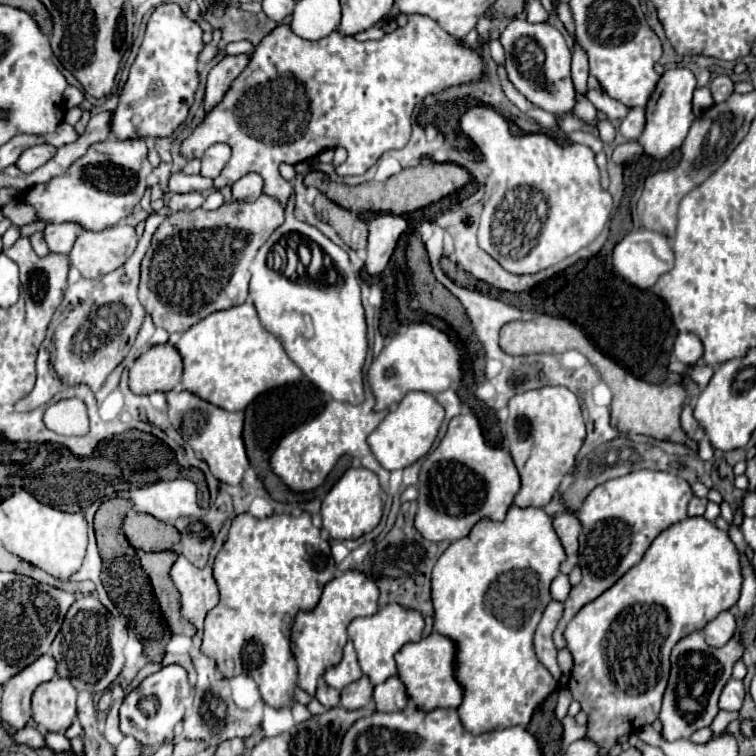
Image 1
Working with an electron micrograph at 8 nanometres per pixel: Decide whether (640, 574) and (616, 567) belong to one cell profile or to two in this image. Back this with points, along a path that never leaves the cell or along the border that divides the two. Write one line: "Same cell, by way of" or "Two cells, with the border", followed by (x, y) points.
Two cells, with the border (581, 609), (588, 602), (592, 602), (602, 592), (616, 584), (632, 566), (638, 564), (648, 551), (650, 544), (666, 528), (669, 528)

